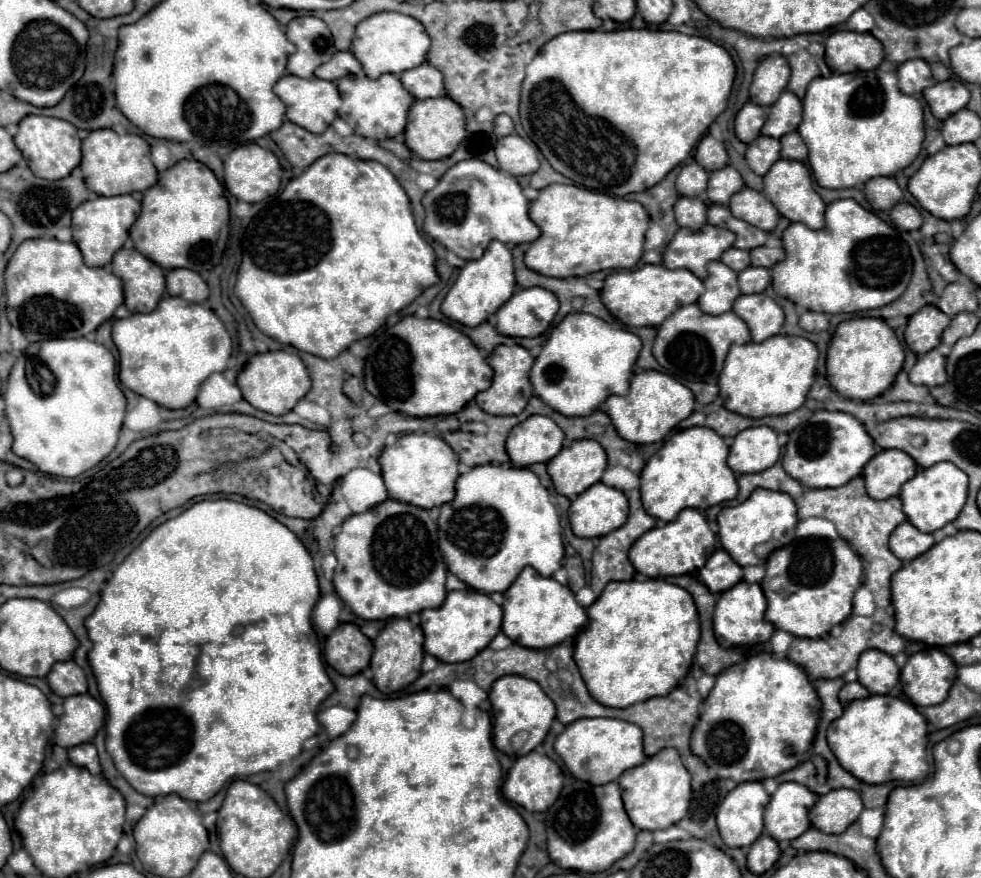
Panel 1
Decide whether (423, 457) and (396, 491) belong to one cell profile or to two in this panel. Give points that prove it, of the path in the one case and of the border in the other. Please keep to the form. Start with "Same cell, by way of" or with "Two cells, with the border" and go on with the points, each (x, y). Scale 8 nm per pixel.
Same cell, by way of (416, 461)

